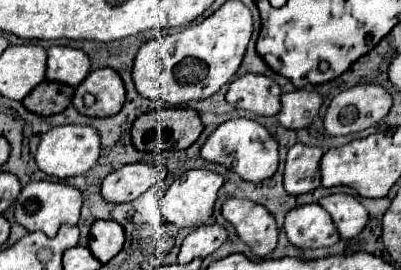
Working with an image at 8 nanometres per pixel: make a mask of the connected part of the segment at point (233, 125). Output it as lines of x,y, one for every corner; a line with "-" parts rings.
234,118
234,120
220,124
200,148
200,156
206,162
216,162
216,164
222,164
234,170
246,182
262,182
270,178
278,168
276,140
270,136
270,132
262,124
248,120
248,118

